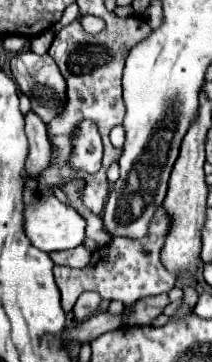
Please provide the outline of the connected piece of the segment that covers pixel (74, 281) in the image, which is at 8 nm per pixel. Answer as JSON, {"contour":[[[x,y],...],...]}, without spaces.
{"contour":[[[160,205],[148,225],[146,237],[142,237],[142,239],[114,237],[107,246],[98,247],[92,253],[92,261],[84,269],[70,269],[70,267],[56,265],[54,277],[56,277],[56,285],[62,293],[62,309],[66,313],[70,313],[78,295],[84,291],[96,291],[103,300],[118,299],[124,305],[134,305],[136,301],[150,297],[150,295],[168,293],[178,281],[178,273],[168,271],[160,261],[160,251],[164,247],[164,241],[168,235],[166,231],[170,231],[170,227],[172,227],[172,219],[170,219],[168,211],[164,209],[164,205]]]}

